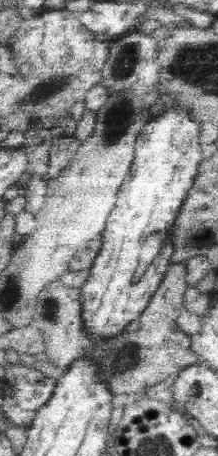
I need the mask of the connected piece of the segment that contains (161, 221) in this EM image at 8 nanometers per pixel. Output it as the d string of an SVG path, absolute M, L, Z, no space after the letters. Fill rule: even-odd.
M179 106L171 107L151 119L137 137L135 163L117 193L115 207L101 235L102 248L80 289L81 315L89 334L114 336L133 327L141 313L145 313L153 292L172 265L170 259L175 248L168 231L183 198L193 185L202 160L199 137L200 125L193 122L187 108ZM149 235L161 237L161 249L137 279L135 271L139 267L141 244L149 239Z

